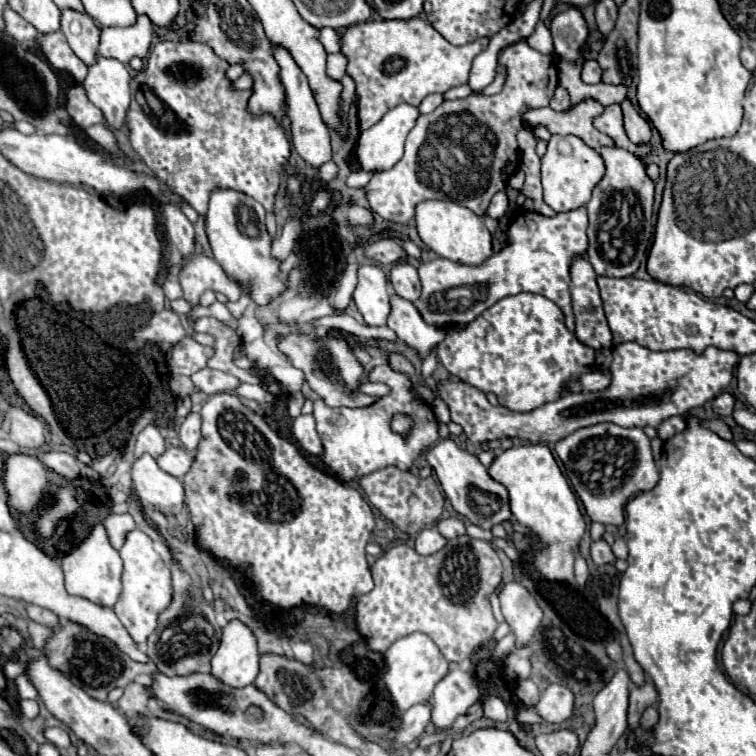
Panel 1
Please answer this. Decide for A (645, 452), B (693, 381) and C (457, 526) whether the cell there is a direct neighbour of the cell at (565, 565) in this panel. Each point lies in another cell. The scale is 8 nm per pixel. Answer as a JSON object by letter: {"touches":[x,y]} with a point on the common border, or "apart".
{"A":{"touches":[576,496]},"B":{"touches":[529,442]},"C":"apart"}

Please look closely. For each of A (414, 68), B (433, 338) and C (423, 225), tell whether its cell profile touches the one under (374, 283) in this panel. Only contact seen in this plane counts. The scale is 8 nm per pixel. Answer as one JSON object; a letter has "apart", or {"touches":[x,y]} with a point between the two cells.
{"A":"apart","B":{"touches":[389,308]},"C":"apart"}

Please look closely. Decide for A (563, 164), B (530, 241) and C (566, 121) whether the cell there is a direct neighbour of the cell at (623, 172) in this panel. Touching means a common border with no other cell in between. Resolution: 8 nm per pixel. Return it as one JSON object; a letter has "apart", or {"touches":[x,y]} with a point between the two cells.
{"A":{"touches":[601,177]},"B":{"touches":[587,233]},"C":{"touches":[606,145]}}

